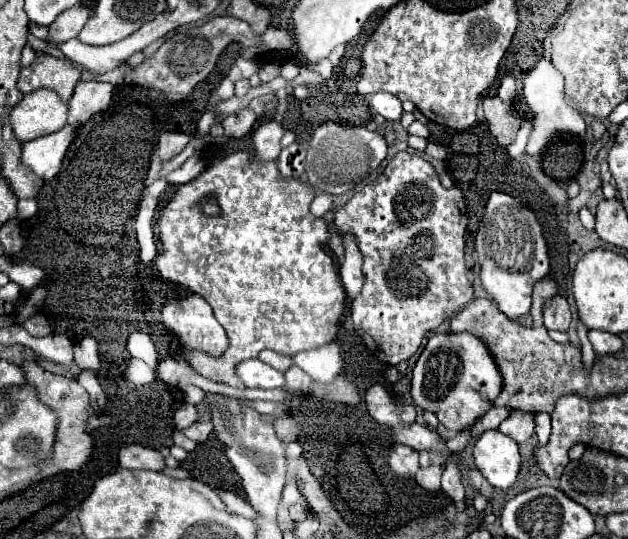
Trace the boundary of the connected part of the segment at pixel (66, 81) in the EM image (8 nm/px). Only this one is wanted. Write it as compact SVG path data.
M52 55L38 57L30 67L20 71L18 89L28 95L34 89L54 89L64 103L70 101L80 73L68 63Z

